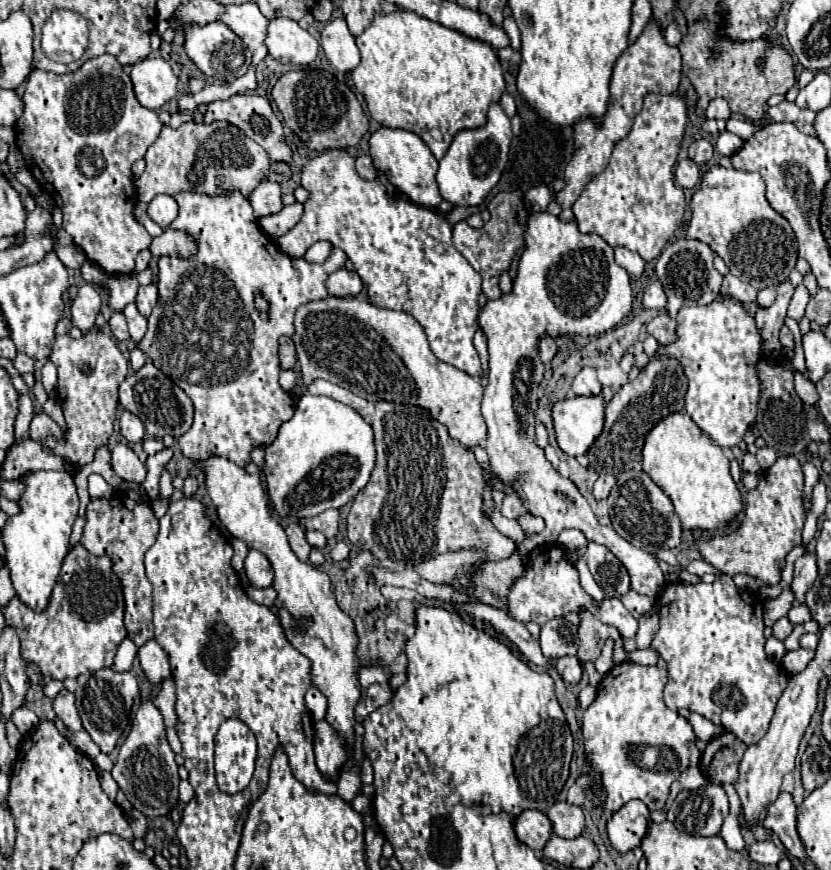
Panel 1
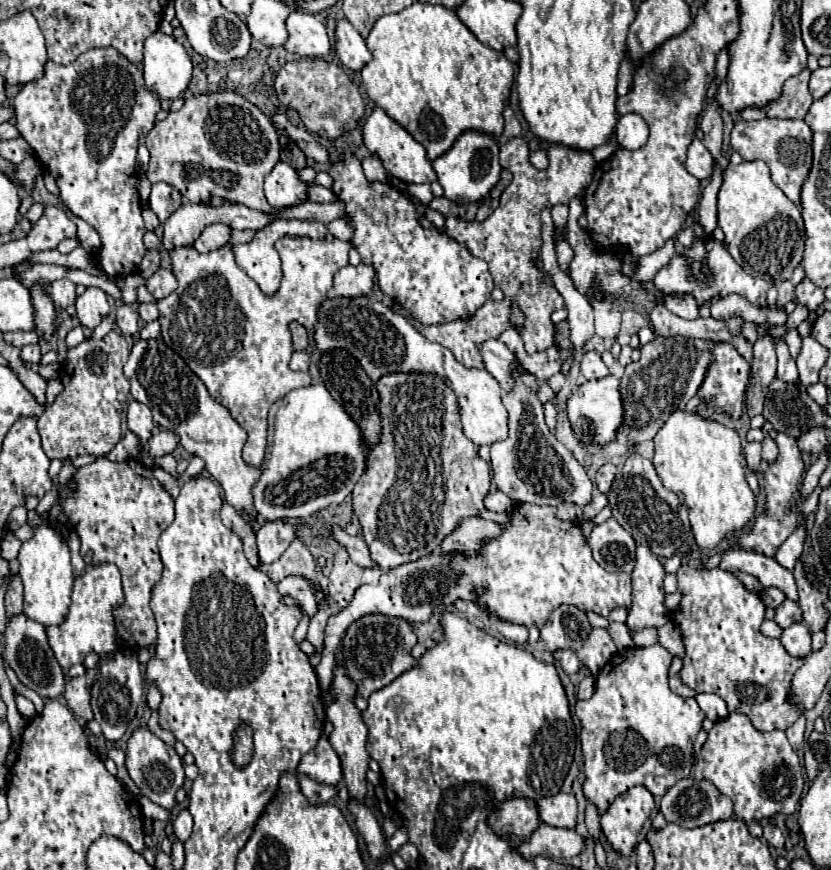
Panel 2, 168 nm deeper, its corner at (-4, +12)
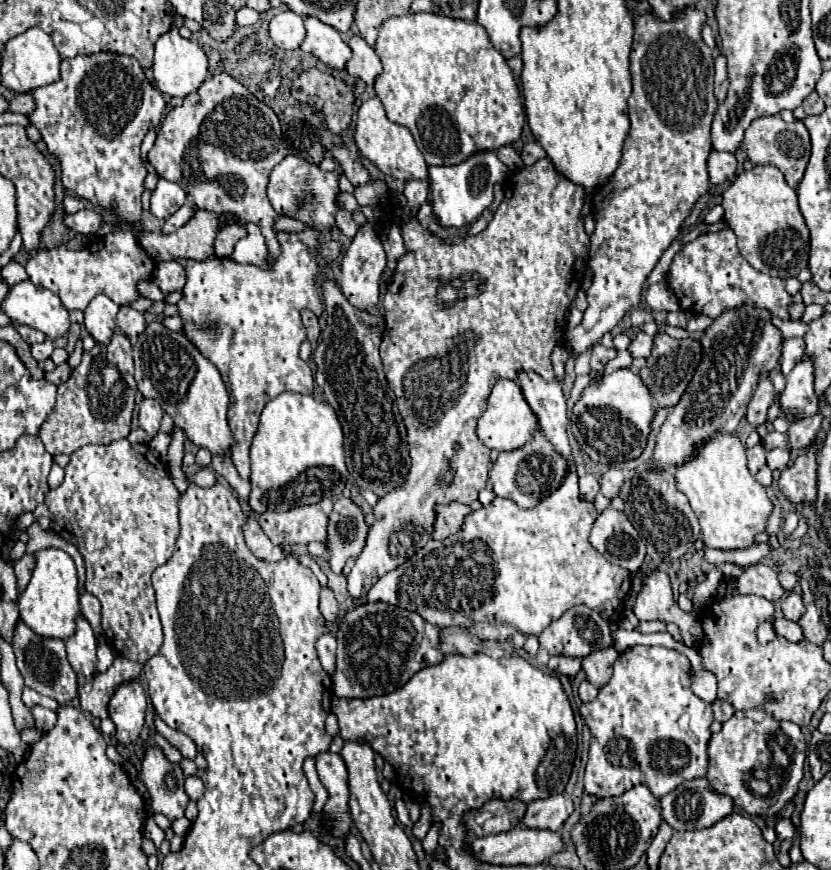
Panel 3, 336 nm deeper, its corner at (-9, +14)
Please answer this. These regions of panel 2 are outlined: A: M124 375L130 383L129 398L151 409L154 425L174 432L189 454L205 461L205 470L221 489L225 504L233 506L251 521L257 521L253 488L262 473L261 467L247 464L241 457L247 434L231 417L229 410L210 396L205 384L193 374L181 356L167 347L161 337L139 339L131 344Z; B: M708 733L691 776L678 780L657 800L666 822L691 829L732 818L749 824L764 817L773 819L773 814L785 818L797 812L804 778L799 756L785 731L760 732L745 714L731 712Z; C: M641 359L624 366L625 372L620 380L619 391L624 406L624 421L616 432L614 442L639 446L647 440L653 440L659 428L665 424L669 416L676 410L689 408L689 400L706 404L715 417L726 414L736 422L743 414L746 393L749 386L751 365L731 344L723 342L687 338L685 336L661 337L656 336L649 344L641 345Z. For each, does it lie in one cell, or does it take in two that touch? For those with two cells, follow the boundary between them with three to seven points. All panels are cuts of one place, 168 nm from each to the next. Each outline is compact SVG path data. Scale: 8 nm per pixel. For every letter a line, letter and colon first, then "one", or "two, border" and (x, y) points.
A: one
B: two, border (690, 776), (696, 779), (708, 779), (725, 795), (733, 804), (733, 817)
C: two, border (712, 341), (709, 348), (711, 361), (695, 394), (695, 399)

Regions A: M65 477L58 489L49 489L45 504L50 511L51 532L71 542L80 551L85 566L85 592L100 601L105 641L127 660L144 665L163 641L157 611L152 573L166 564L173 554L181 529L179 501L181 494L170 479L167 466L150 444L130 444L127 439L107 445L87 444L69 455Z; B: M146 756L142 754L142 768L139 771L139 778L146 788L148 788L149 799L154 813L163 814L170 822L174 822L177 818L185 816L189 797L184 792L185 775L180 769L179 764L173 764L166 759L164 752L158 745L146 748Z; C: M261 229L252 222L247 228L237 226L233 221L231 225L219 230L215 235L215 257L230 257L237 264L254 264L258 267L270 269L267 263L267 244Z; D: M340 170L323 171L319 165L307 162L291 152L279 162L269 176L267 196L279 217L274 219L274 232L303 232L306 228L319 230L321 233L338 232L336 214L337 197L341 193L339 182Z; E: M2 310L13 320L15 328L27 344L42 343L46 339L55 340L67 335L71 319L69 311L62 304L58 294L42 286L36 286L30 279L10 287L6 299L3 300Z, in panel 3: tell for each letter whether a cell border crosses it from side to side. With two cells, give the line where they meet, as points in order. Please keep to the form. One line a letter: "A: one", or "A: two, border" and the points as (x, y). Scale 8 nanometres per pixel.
A: one
B: one
C: two, border (245, 228), (246, 235), (233, 246), (233, 250), (229, 254), (230, 256)
D: two, border (279, 216), (287, 215), (297, 219), (306, 227)
E: two, border (15, 325), (19, 323), (35, 327), (47, 338)

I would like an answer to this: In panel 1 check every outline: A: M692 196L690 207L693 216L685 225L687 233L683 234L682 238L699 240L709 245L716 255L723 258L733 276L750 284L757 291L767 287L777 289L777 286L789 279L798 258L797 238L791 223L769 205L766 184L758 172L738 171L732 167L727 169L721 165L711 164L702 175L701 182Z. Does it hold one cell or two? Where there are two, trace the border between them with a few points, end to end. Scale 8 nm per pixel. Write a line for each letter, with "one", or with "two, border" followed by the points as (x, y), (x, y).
A: one

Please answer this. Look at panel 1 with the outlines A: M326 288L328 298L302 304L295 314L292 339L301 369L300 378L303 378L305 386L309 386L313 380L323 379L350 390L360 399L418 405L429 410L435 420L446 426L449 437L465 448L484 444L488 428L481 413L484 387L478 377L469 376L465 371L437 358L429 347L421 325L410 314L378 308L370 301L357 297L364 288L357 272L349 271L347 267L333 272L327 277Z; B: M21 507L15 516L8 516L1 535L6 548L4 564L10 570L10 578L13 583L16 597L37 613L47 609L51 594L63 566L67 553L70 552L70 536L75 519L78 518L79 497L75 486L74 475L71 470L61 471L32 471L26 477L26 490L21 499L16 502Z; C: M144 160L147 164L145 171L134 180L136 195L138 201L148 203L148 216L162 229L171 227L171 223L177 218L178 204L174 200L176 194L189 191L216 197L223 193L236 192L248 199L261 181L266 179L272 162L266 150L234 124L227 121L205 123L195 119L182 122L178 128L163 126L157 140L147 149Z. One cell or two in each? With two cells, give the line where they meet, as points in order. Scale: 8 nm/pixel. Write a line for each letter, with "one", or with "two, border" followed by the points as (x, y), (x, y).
A: two, border (329, 295), (343, 297), (356, 297)
B: one
C: two, border (174, 196), (159, 193), (148, 203)

